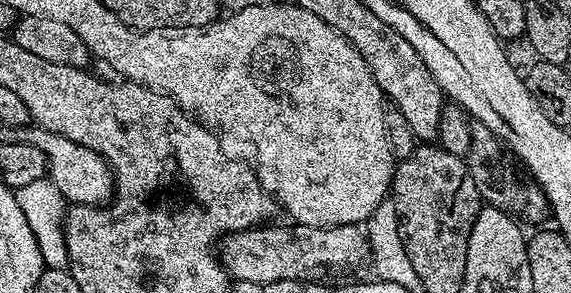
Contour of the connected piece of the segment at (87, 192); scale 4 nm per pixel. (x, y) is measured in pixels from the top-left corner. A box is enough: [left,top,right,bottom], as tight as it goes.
[16,124,115,206]

